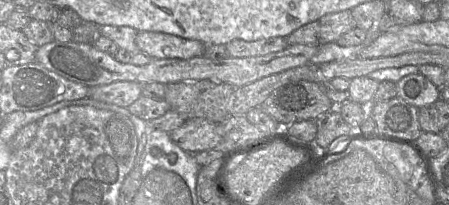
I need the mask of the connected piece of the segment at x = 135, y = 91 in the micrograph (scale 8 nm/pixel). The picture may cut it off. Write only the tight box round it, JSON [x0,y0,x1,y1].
[89,81,142,108]

